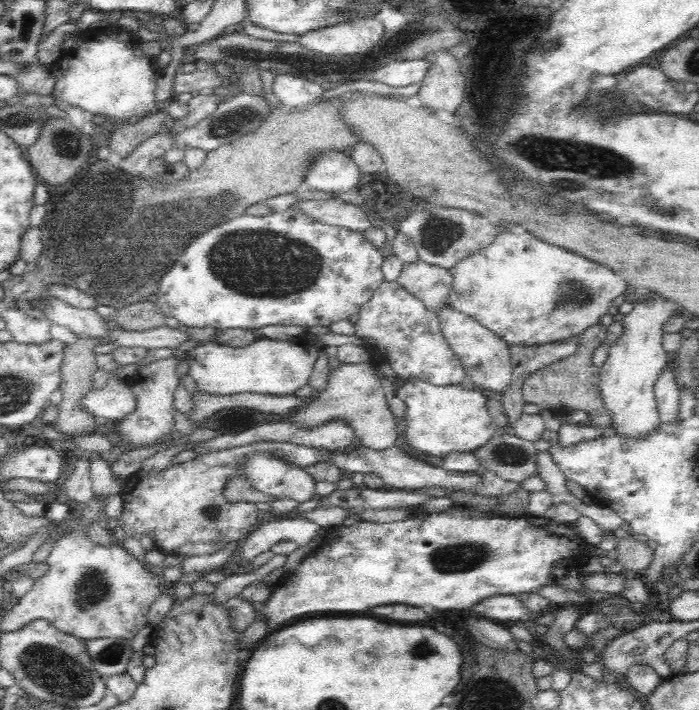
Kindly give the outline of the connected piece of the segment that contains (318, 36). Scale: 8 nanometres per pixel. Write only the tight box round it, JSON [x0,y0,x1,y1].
[299,17,384,57]

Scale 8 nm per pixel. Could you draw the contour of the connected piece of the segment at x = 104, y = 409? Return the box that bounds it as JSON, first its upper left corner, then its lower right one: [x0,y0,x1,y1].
[81,377,138,421]

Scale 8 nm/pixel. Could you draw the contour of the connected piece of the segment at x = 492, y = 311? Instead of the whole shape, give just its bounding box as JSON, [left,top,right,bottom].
[447,232,632,346]

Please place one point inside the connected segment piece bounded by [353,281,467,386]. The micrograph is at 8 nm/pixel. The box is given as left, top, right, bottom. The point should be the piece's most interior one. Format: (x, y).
(405, 333)

